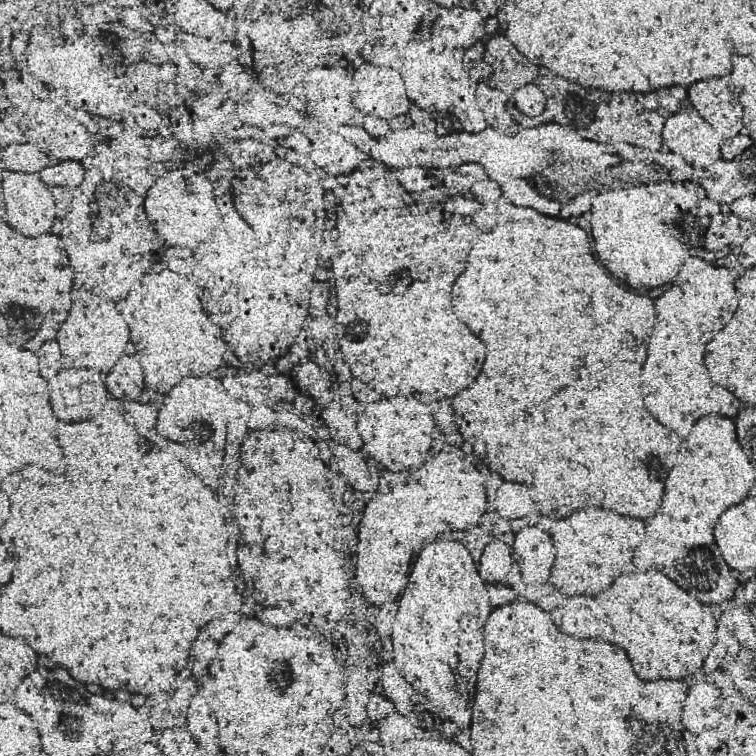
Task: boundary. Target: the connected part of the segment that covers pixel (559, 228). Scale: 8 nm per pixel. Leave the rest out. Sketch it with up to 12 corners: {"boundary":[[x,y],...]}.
{"boundary":[[494,200],[450,292],[486,350],[474,452],[546,498],[650,516],[654,304],[562,218]]}

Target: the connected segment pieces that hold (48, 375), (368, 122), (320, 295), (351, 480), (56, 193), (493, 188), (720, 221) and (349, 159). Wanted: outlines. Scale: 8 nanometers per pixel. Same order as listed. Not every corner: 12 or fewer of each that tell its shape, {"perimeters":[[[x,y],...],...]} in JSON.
{"perimeters":[[[58,340],[46,342],[40,356],[40,376],[50,382],[62,368]],[[364,114],[362,126],[380,136],[388,130],[386,120]],[[314,282],[310,290],[310,318],[324,314],[332,286]],[[336,445],[334,464],[358,490],[368,490],[368,468],[360,452]],[[64,188],[52,190],[58,218],[68,214],[72,192]],[[486,178],[472,184],[478,200],[494,200],[500,188],[494,180]],[[718,214],[708,226],[704,248],[710,252],[736,242],[742,220]],[[338,134],[312,140],[306,158],[332,178],[358,164]]]}

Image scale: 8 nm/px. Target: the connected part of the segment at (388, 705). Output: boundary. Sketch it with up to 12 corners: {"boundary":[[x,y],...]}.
{"boundary":[[372,694],[368,700],[368,718],[382,724],[394,712],[386,696]]}

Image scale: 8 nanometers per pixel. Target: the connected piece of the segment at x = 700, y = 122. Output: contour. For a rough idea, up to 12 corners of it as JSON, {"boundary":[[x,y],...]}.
{"boundary":[[676,112],[664,144],[694,168],[720,158],[722,138],[696,112]]}

